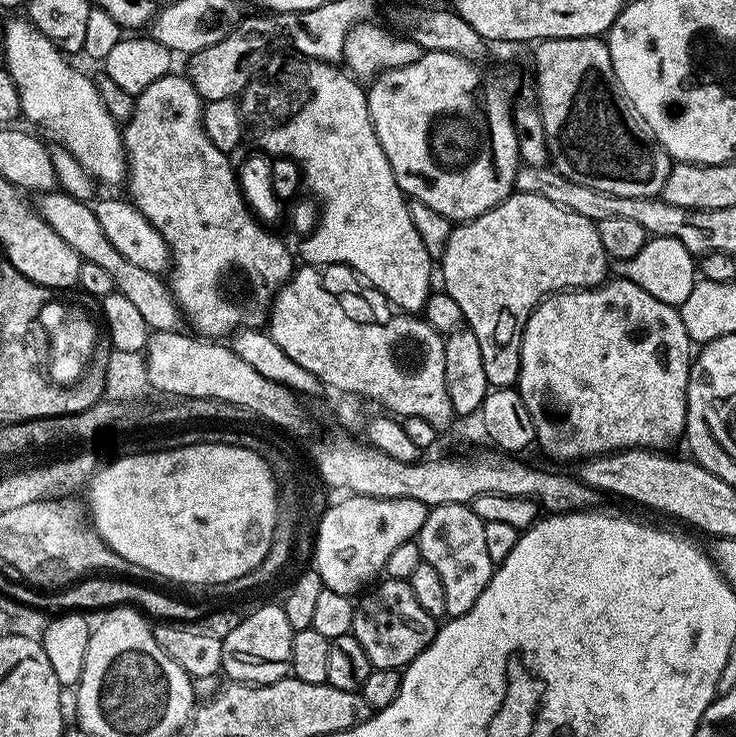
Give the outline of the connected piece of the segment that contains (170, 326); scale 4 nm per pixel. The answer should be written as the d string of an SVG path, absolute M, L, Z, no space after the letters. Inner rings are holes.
M53 190L51 192L39 193L34 207L43 220L48 223L50 230L70 246L80 255L83 262L94 262L94 266L99 266L101 270L106 270L110 274L110 282L113 289L122 293L131 304L142 314L146 326L153 333L174 332L181 327L182 313L179 306L176 305L176 299L172 296L171 287L164 284L159 275L150 270L142 270L142 266L134 266L118 250L114 250L114 245L106 239L106 234L102 231L102 225L98 223L96 209L91 203L79 200L63 190Z

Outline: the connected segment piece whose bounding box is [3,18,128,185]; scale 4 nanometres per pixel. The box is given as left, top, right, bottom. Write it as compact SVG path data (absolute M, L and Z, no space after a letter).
M28 19L12 20L5 26L3 67L18 88L23 119L37 124L41 128L39 131L49 141L53 140L53 145L66 149L82 162L93 180L101 185L123 185L128 161L121 125L103 105L95 79L79 72L74 65L68 64L68 60L69 57L53 46L50 38L39 32Z

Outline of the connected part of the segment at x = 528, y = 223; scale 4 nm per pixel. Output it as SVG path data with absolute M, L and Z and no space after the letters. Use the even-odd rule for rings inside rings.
M513 191L501 204L482 215L453 227L444 255L439 257L438 272L444 275L443 291L458 302L464 323L478 338L482 367L492 388L511 388L520 378L520 343L530 314L541 300L565 290L598 288L610 276L610 258L598 238L597 221L582 218L574 210L554 206L550 198Z

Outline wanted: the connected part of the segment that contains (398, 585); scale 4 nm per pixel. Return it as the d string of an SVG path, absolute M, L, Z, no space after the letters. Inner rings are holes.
M381 579L375 587L365 591L354 605L350 635L358 638L373 668L407 668L409 662L418 658L418 654L422 654L422 650L426 650L436 636L437 617L422 610L407 580Z

